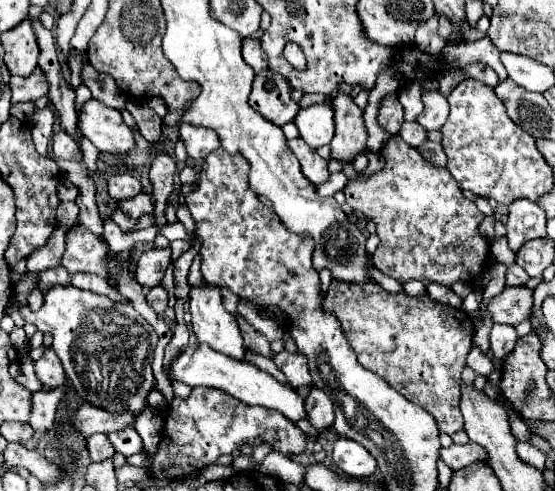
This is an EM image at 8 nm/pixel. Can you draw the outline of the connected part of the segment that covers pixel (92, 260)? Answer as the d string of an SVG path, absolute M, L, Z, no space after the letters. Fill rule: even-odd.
M72 229L66 239L66 253L62 257L62 265L70 271L90 271L102 277L106 275L104 259L106 259L106 243L94 237L86 229Z

